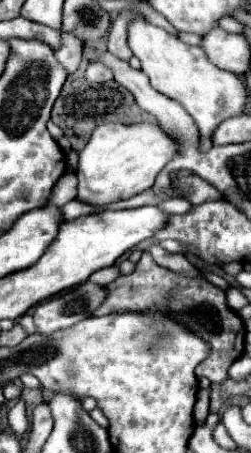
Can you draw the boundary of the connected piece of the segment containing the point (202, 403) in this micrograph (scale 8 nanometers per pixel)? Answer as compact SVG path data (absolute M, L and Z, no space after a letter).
M208 388L198 390L198 400L196 400L196 406L194 406L194 420L198 424L204 422L204 418L208 416L208 394L210 394Z

